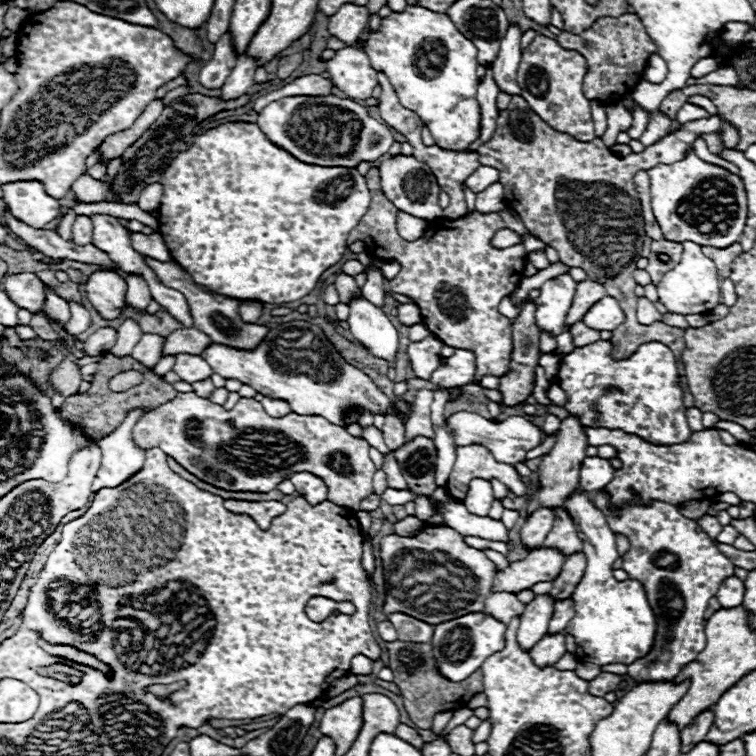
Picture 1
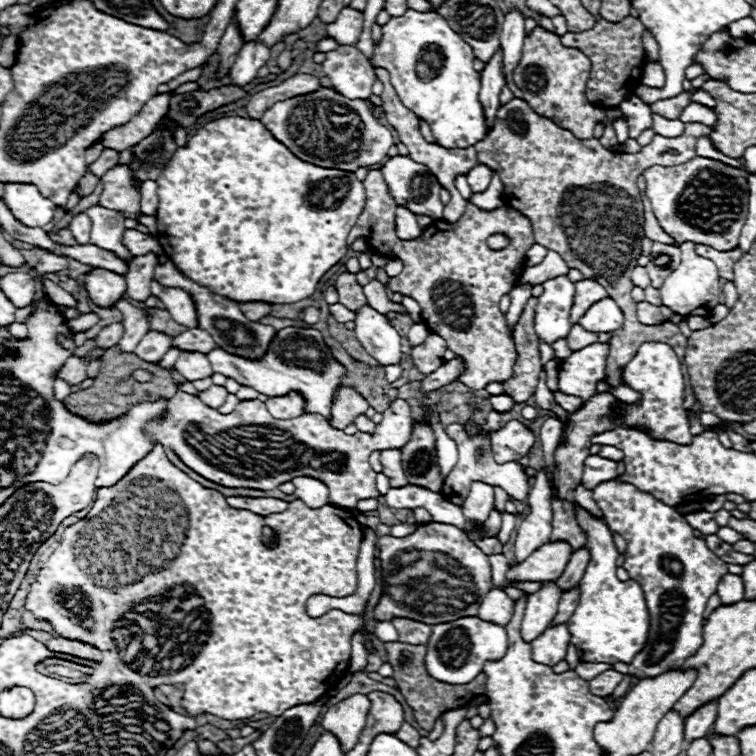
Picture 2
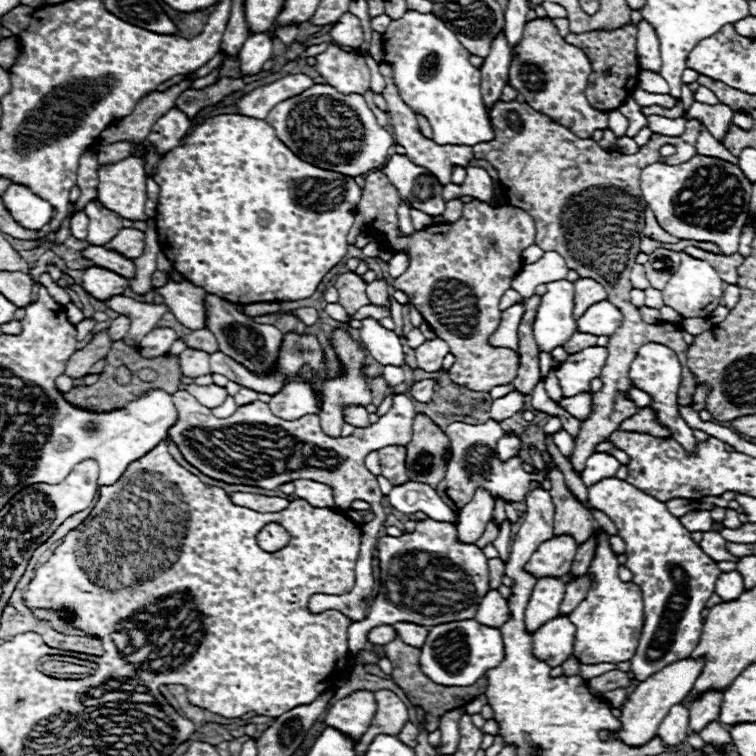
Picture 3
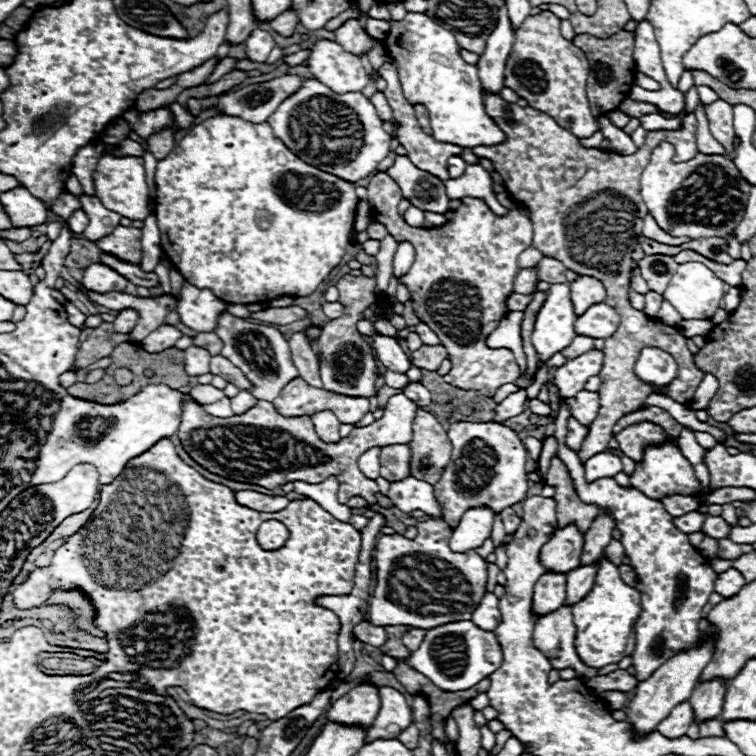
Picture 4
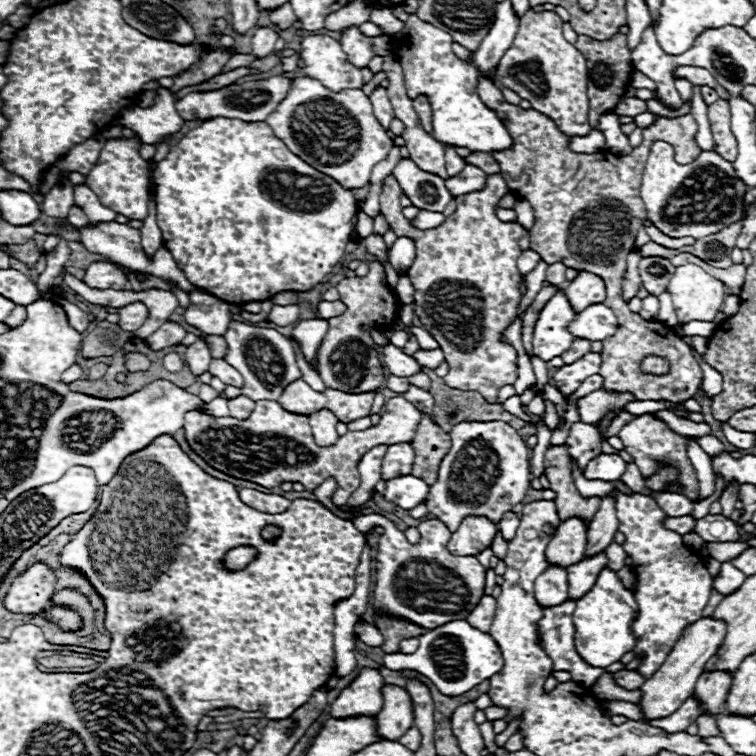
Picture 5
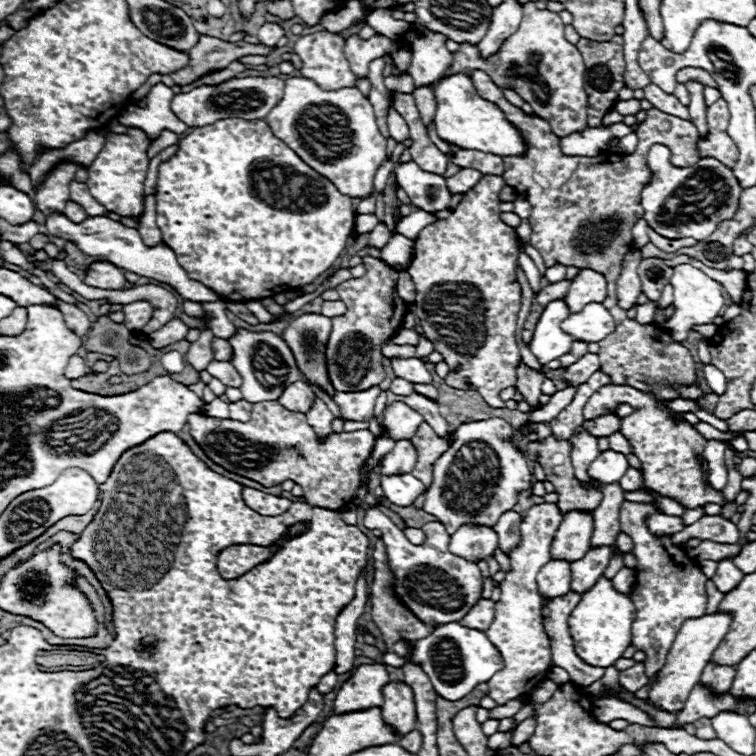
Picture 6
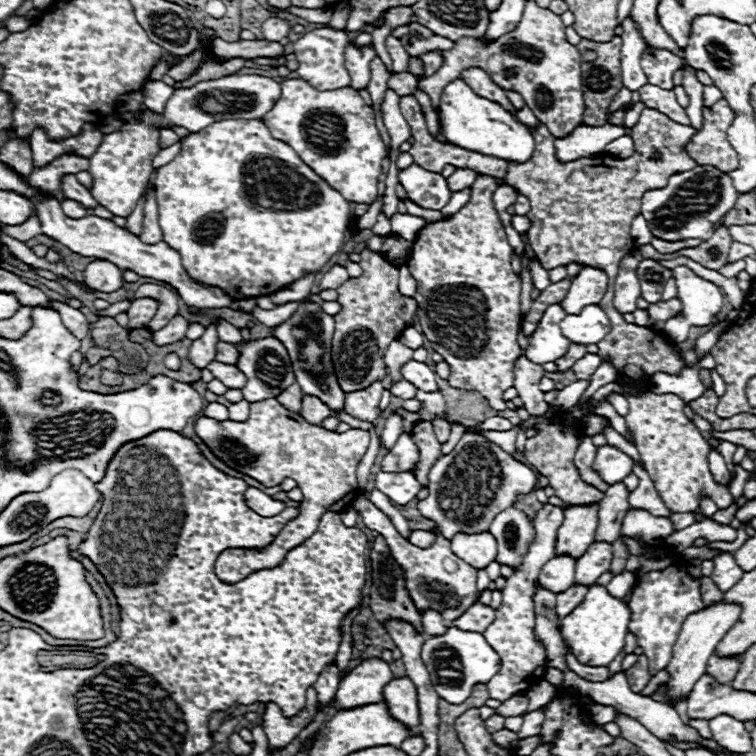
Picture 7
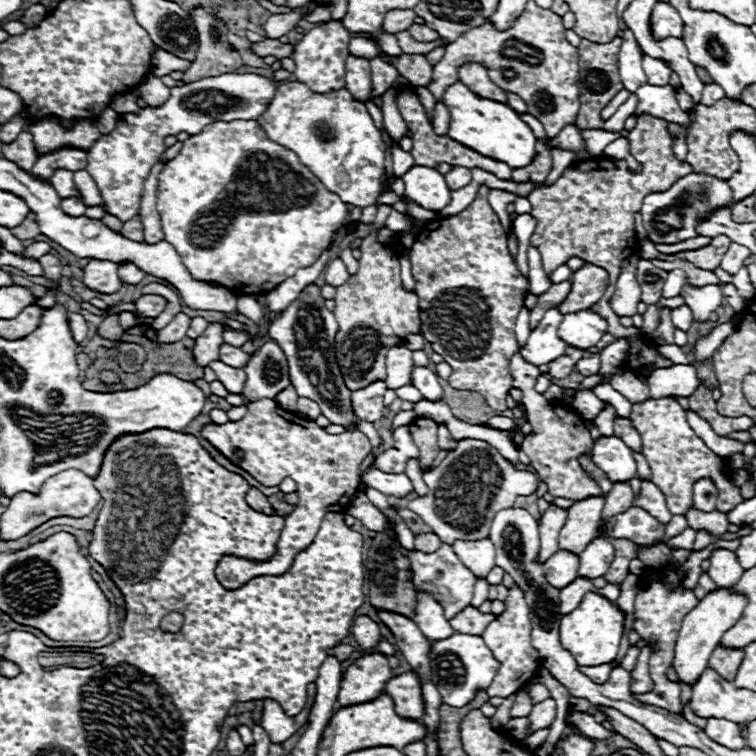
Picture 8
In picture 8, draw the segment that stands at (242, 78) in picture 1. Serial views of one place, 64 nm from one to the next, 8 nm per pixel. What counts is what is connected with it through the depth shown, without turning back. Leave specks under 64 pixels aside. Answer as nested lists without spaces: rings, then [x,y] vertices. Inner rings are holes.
[[[290,12],[290,14],[272,14],[266,24],[264,24],[264,36],[266,38],[272,38],[272,40],[278,40],[280,36],[286,36],[294,26],[296,22],[300,20],[302,16],[298,12]]]

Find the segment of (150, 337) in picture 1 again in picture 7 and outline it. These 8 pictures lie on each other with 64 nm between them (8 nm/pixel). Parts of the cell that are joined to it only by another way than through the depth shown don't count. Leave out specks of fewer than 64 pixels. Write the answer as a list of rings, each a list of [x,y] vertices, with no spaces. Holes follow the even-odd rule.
[[[174,316],[164,328],[152,332],[152,340],[158,342],[158,346],[164,346],[166,342],[178,342],[186,336],[188,322],[182,316]]]

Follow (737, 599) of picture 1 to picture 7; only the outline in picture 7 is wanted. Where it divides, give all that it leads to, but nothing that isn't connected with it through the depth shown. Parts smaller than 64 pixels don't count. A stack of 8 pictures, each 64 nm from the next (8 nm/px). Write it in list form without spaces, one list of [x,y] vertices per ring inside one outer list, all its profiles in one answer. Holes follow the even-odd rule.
[[[724,552],[724,554],[720,554],[720,556],[716,556],[714,558],[714,572],[712,572],[712,580],[716,582],[716,586],[722,590],[722,592],[726,592],[726,590],[730,590],[740,578],[742,578],[742,568],[736,564],[736,560],[734,560],[734,556],[732,554],[728,554],[728,552]]]

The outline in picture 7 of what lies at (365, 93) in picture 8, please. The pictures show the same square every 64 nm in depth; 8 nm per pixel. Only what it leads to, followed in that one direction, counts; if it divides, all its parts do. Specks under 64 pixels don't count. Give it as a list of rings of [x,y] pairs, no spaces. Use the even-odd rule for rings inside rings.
[[[350,42],[350,46],[346,46],[346,68],[350,72],[350,86],[360,90],[362,86],[368,84],[370,80],[370,62],[376,58],[376,48],[374,44],[370,46],[354,46]]]

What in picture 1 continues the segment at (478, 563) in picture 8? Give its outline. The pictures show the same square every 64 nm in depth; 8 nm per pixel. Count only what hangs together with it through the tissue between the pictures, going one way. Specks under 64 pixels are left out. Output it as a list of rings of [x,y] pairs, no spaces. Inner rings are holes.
[[[474,478],[470,480],[470,486],[468,486],[468,492],[466,492],[466,498],[462,500],[464,506],[472,512],[472,514],[478,514],[478,516],[486,516],[492,502],[494,502],[494,494],[492,494],[492,486],[488,480],[482,480],[482,478]]]

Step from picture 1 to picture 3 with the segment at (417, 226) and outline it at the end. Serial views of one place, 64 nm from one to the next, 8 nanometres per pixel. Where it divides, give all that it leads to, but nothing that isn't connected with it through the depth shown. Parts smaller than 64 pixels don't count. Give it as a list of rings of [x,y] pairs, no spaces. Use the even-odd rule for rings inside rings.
[[[400,202],[398,206],[398,228],[402,234],[416,232],[416,228],[412,226],[412,218],[410,218],[410,206],[406,206],[404,202]]]

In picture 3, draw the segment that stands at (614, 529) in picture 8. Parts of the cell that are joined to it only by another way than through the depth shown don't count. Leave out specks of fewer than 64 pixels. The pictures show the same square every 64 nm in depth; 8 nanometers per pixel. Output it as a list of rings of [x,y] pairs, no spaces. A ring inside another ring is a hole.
[[[696,510],[696,512],[688,512],[682,518],[682,524],[690,530],[690,532],[710,532],[712,530],[712,516],[708,510]]]

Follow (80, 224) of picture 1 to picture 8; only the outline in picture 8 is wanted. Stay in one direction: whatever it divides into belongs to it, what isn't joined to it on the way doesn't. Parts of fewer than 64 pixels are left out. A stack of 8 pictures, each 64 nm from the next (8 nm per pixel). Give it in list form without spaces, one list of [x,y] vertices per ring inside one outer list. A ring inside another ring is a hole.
[[[62,198],[60,206],[70,216],[84,216],[84,210],[86,210],[86,204],[78,198]]]

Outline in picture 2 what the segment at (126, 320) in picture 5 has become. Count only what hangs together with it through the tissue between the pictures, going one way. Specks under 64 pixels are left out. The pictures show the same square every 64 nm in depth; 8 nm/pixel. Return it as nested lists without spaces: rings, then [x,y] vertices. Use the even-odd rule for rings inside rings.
[[[120,322],[118,324],[110,324],[110,326],[102,328],[98,332],[98,336],[94,336],[94,348],[108,350],[108,348],[112,348],[112,346],[118,344],[120,336],[122,336],[122,324]]]

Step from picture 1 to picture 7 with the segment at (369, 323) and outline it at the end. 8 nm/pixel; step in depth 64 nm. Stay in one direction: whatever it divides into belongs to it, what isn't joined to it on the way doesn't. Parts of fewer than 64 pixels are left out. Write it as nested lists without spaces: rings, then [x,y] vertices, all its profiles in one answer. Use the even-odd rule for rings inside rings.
[[[410,360],[402,366],[402,376],[404,380],[408,380],[410,384],[414,384],[416,388],[422,388],[424,392],[432,392],[438,390],[436,386],[436,374],[430,370],[430,366],[426,366],[424,362],[416,362]]]

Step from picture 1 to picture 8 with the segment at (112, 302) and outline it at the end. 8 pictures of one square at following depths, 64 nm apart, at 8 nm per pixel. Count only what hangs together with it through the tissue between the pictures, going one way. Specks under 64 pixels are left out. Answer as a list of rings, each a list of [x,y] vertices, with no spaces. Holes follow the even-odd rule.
[[[90,260],[84,266],[84,278],[82,282],[96,292],[112,294],[122,286],[122,280],[118,276],[118,264],[108,260]]]

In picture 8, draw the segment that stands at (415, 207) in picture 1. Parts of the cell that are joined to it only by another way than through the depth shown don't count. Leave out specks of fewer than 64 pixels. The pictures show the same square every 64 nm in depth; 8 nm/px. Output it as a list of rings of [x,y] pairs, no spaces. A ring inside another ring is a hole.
[[[412,166],[400,178],[406,186],[406,198],[416,202],[418,206],[440,212],[450,204],[450,188],[446,186],[446,180],[438,170]]]

